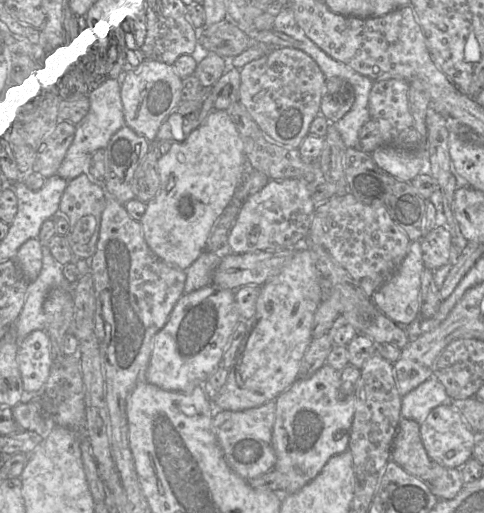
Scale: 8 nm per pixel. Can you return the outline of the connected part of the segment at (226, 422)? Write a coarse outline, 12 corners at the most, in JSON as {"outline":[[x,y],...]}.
{"outline":[[275,401],[216,410],[212,428],[245,480],[271,471]]}

